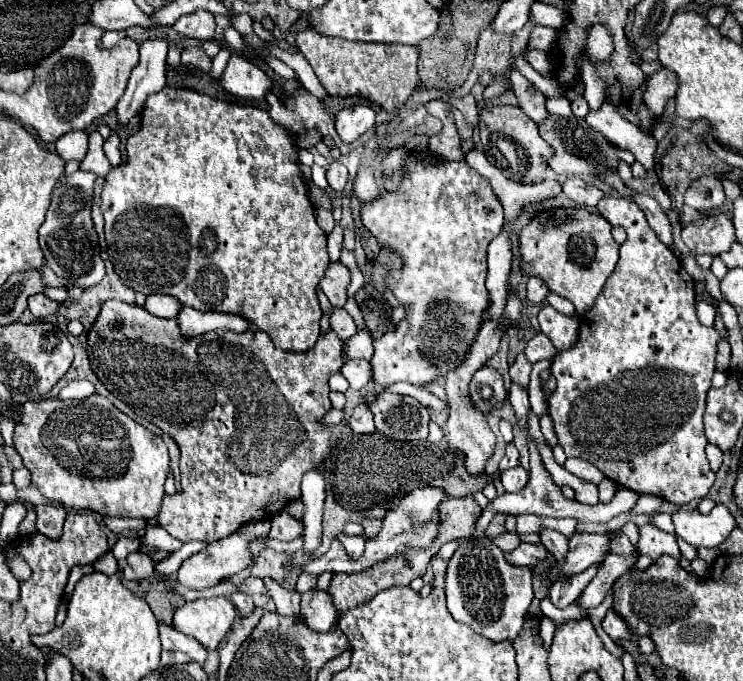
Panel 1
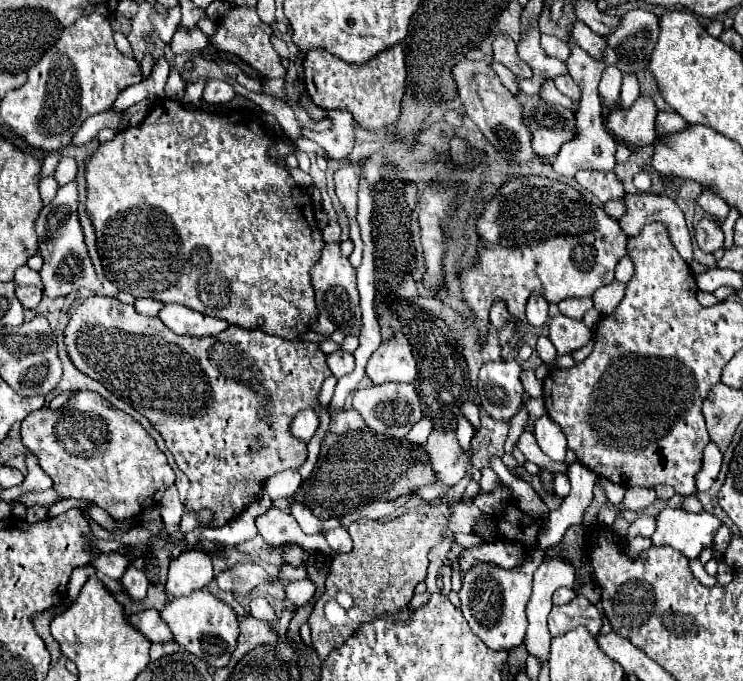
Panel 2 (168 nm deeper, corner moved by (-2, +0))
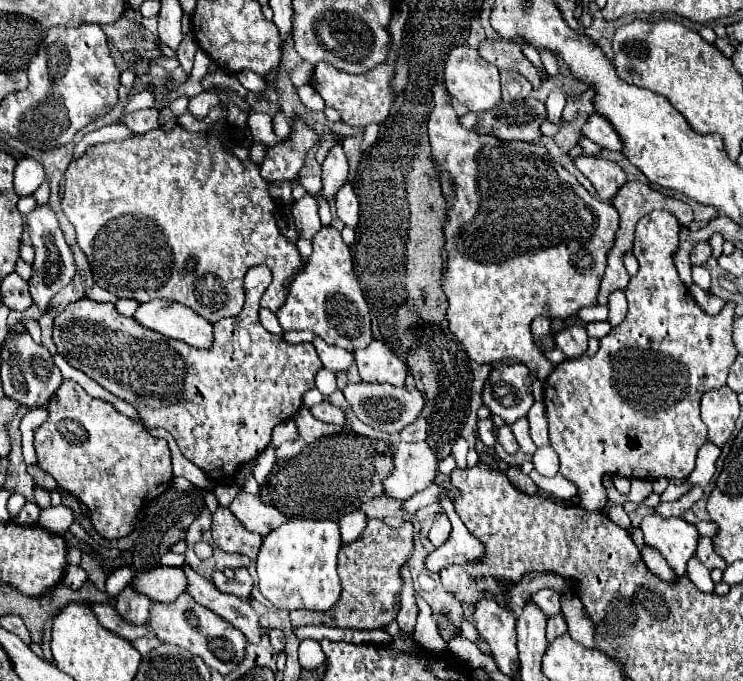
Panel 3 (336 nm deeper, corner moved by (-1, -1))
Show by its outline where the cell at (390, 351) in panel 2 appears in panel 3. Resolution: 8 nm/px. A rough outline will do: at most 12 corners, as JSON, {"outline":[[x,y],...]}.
{"outline":[[381,341],[355,349],[365,383],[405,385],[407,365]]}

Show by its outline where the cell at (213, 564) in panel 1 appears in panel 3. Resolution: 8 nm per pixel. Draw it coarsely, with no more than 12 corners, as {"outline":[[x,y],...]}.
{"outline":[[181,567],[135,571],[131,587],[171,603],[185,591]]}

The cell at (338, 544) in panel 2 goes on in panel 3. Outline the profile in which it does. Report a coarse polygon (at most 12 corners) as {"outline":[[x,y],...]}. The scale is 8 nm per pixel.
{"outline":[[287,519],[261,539],[263,597],[329,611],[339,523]]}

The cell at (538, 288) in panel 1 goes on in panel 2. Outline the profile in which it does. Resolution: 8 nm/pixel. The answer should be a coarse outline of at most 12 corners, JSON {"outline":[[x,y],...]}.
{"outline":[[530,296],[526,320],[542,326],[548,320],[548,300]]}

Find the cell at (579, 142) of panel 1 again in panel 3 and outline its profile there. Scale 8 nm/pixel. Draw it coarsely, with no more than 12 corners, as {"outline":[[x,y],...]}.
{"outline":[[499,101],[461,117],[503,141],[539,141],[541,101]]}

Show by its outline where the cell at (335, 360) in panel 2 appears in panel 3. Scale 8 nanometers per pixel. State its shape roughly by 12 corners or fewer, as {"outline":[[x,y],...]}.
{"outline":[[321,337],[315,345],[323,367],[345,371],[351,367],[353,353],[327,345]]}

